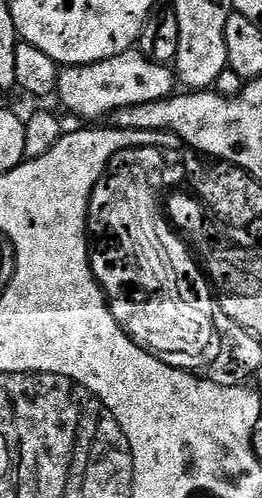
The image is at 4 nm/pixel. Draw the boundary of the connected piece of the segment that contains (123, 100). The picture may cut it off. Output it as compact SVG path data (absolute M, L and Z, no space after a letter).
M137 49L126 50L120 56L112 56L103 62L94 62L91 66L68 66L59 73L56 98L68 109L82 118L102 118L120 108L139 106L149 102L158 102L161 98L171 97L176 90L176 74L169 65L148 60Z

